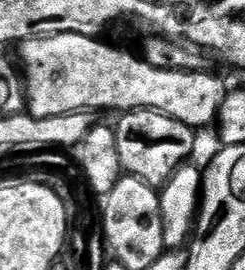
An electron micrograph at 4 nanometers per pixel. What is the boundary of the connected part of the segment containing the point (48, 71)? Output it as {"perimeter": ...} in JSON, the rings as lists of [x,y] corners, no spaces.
{"perimeter":[[[60,33],[59,35],[37,35],[35,39],[26,39],[20,44],[22,51],[22,59],[20,58],[20,70],[24,76],[26,85],[26,101],[28,104],[29,114],[34,115],[37,119],[44,117],[60,117],[61,115],[70,115],[74,111],[84,111],[87,113],[95,113],[94,111],[118,111],[117,113],[125,113],[127,111],[159,111],[168,117],[172,117],[176,121],[184,121],[184,125],[195,129],[201,129],[215,122],[218,118],[218,111],[222,107],[223,101],[228,94],[228,87],[225,87],[220,80],[214,75],[209,75],[206,69],[200,71],[180,71],[169,67],[153,67],[151,63],[147,63],[145,58],[133,55],[130,51],[121,51],[118,47],[113,47],[110,43],[102,43],[101,38],[93,35],[81,35],[80,33]]]}

